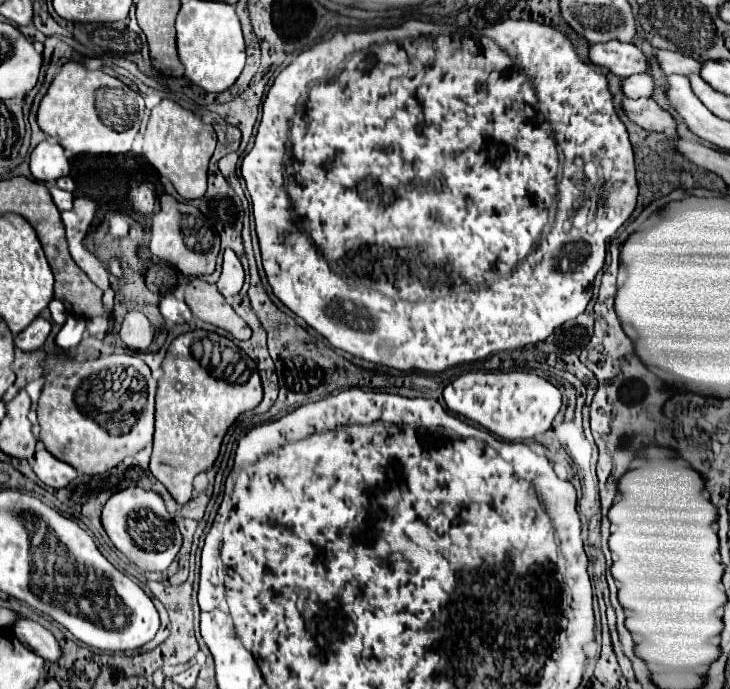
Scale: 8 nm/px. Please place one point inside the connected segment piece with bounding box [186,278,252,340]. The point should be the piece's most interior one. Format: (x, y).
(206, 303)

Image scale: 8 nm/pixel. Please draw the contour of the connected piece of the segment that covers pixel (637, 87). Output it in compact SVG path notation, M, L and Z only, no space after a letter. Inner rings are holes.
M640 74L640 76L628 76L622 80L622 92L624 96L628 98L640 98L640 96L646 96L650 98L652 96L652 78L648 74Z

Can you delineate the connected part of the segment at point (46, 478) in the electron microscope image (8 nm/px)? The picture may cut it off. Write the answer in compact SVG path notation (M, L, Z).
M46 448L36 450L30 466L32 466L34 474L46 486L52 486L52 488L64 488L76 478L76 470L70 464L54 458Z

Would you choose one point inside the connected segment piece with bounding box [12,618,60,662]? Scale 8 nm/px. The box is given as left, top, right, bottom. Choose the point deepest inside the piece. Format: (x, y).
(31, 634)

